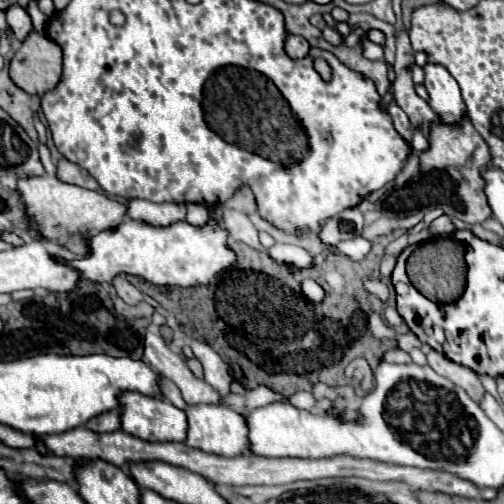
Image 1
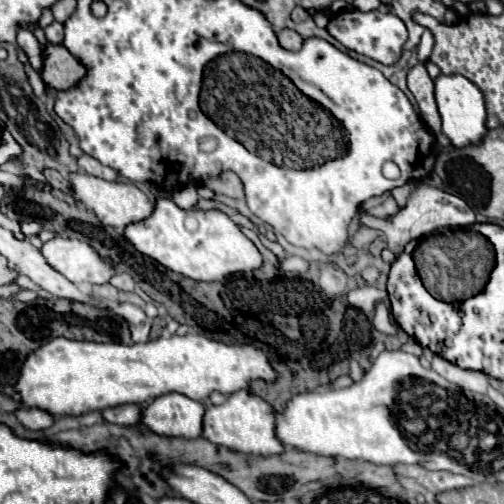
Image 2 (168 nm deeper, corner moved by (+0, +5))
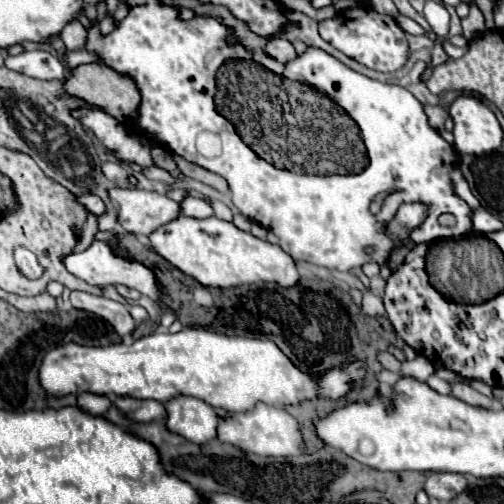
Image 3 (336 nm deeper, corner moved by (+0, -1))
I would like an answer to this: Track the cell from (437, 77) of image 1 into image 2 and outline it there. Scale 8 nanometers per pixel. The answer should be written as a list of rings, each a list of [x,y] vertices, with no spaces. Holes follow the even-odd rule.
[[[440,74],[434,80],[434,98],[436,106],[442,118],[442,132],[450,138],[450,142],[456,148],[468,146],[468,144],[478,144],[482,136],[488,132],[486,130],[486,106],[484,106],[484,96],[482,92],[464,76],[460,74]]]

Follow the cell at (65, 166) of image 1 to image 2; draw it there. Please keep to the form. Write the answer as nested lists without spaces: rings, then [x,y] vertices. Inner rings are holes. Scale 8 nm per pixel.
[[[82,154],[78,158],[78,168],[90,176],[96,176],[96,178],[102,178],[102,180],[116,180],[118,174],[112,170],[112,168],[106,168],[102,166],[98,160],[94,160],[92,156],[86,156]]]

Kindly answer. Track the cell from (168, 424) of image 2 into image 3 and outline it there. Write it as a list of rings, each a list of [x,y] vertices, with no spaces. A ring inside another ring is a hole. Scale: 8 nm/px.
[[[176,396],[166,402],[166,426],[194,444],[204,444],[216,438],[218,414],[210,404],[192,396]]]

